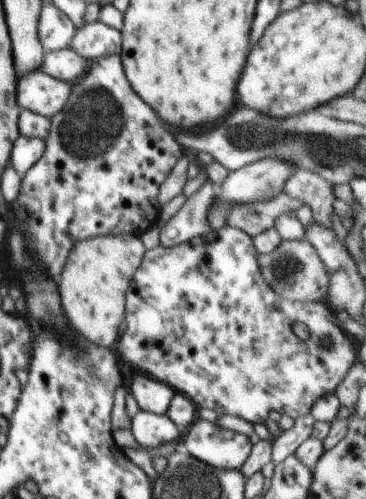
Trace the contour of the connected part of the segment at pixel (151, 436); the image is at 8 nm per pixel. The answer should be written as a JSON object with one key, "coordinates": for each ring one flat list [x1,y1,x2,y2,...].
{"coordinates":[[139,410,131,419,131,431,134,439,144,447,159,447,184,437,167,415,144,410]]}

